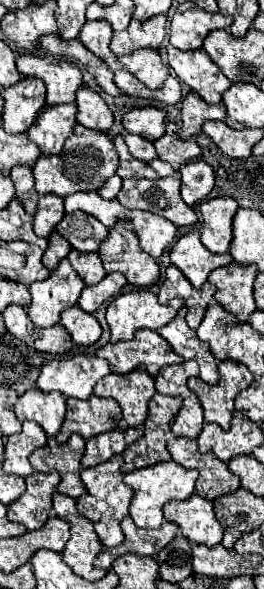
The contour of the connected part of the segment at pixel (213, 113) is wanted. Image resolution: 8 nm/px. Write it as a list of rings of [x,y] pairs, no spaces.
[[[189,92],[183,100],[183,108],[181,108],[181,118],[183,118],[183,126],[179,136],[181,138],[191,138],[195,134],[201,132],[203,122],[207,120],[225,120],[225,106],[223,104],[207,104],[201,100],[199,94]]]

